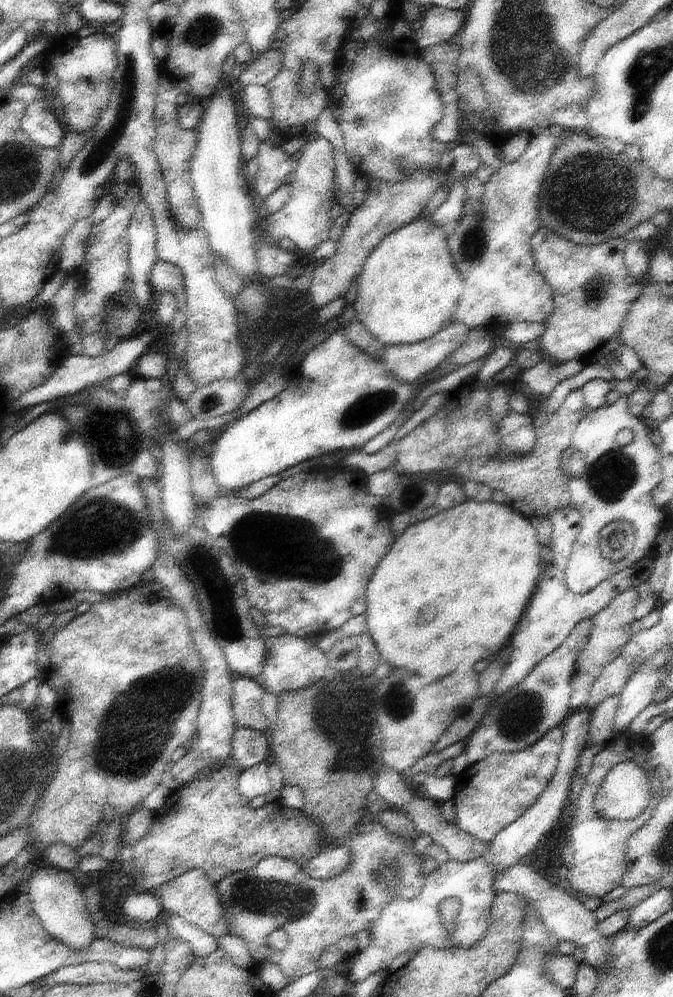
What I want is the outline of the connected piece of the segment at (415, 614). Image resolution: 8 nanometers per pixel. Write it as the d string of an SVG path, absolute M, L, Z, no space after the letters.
M465 500L459 506L453 506L449 510L441 510L435 516L427 518L427 520L417 520L415 524L411 524L407 530L403 530L403 534L399 538L393 540L391 548L387 550L387 554L379 560L379 564L375 566L369 584L367 584L367 610L365 610L365 620L367 620L367 632L381 656L383 662L387 662L393 670L409 670L419 678L425 680L437 680L443 676L449 676L451 672L459 670L461 666L473 666L481 660L493 660L501 654L501 650L505 650L511 644L511 636L517 628L517 622L521 620L521 616L527 612L531 596L537 588L537 582L545 570L543 560L539 558L541 552L541 544L537 540L535 530L531 528L531 520L527 520L525 516L521 516L515 508L507 506L507 504L495 504L495 502L473 502L473 500Z

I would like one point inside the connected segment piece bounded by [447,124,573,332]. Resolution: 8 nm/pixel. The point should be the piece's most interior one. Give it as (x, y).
(490, 250)

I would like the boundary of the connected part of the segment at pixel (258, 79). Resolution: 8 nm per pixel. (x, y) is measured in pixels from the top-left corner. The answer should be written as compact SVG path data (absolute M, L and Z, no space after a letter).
M279 48L277 50L267 50L263 54L255 54L249 62L247 62L247 68L241 72L239 76L239 86L247 86L247 84L257 84L257 86L263 86L273 80L279 70L281 70L281 52Z

